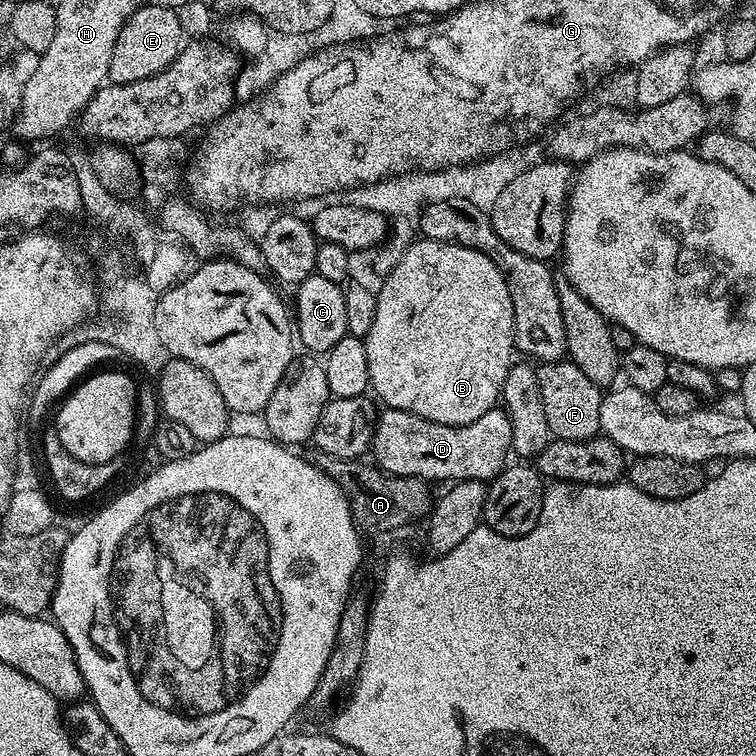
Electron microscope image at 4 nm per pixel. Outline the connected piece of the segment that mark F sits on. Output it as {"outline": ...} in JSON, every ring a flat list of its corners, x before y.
{"outline":[[567,358,555,360,549,364,540,364,536,368,536,377,538,378,538,390,542,394,542,410,546,410,548,431,553,437,558,439,589,440,600,432,599,406,602,389,594,382,590,382,590,378,586,378,586,374,582,374,582,370,578,370,578,366,574,366,571,360]]}

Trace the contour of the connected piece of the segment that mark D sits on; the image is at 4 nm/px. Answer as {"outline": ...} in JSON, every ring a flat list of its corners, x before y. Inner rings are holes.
{"outline":[[497,406,469,424,439,424,397,408,384,408,376,417,376,433,370,449,375,467,390,476,413,476,419,480,483,480,491,482,509,463,512,452,512,423,503,407]]}

